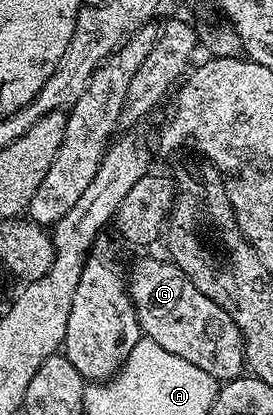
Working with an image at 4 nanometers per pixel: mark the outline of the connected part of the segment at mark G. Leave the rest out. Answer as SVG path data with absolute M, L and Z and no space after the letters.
M165 258L141 260L128 269L127 287L142 333L159 342L163 350L187 358L191 366L207 370L207 374L219 382L236 380L246 371L245 340L239 326L231 322L231 314L227 314L223 306L211 302L211 298L207 298L207 294L203 294L203 290L199 290L176 264Z

